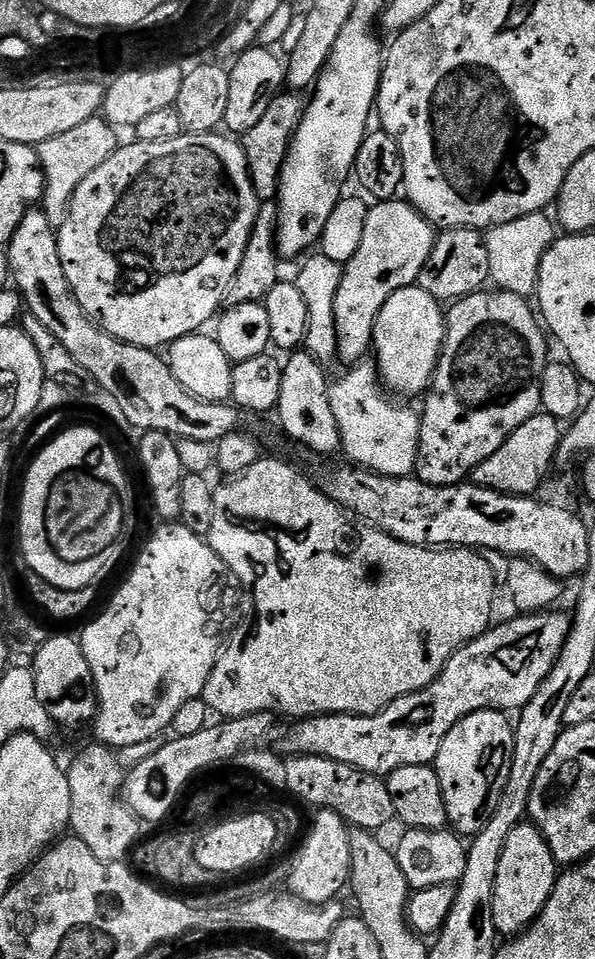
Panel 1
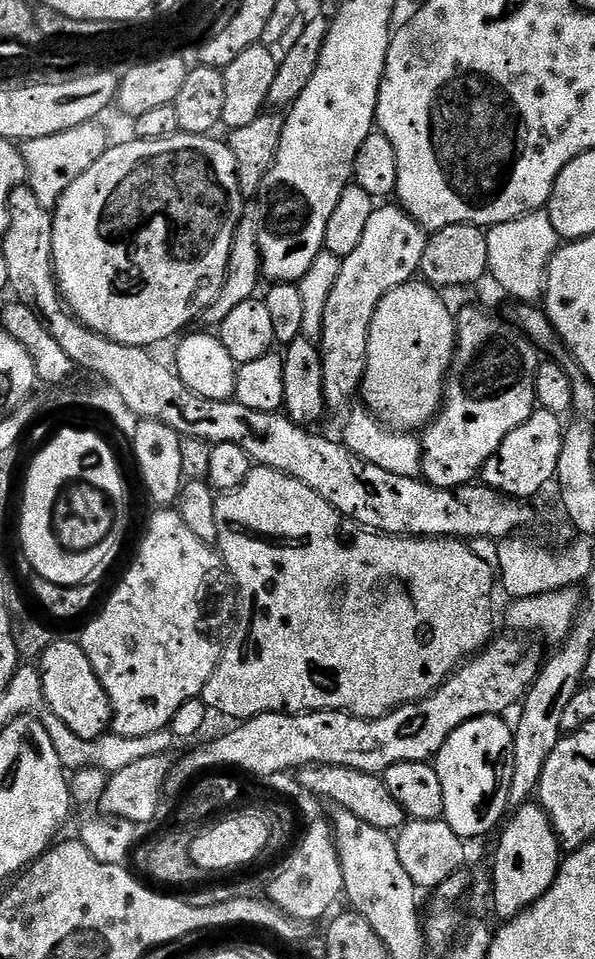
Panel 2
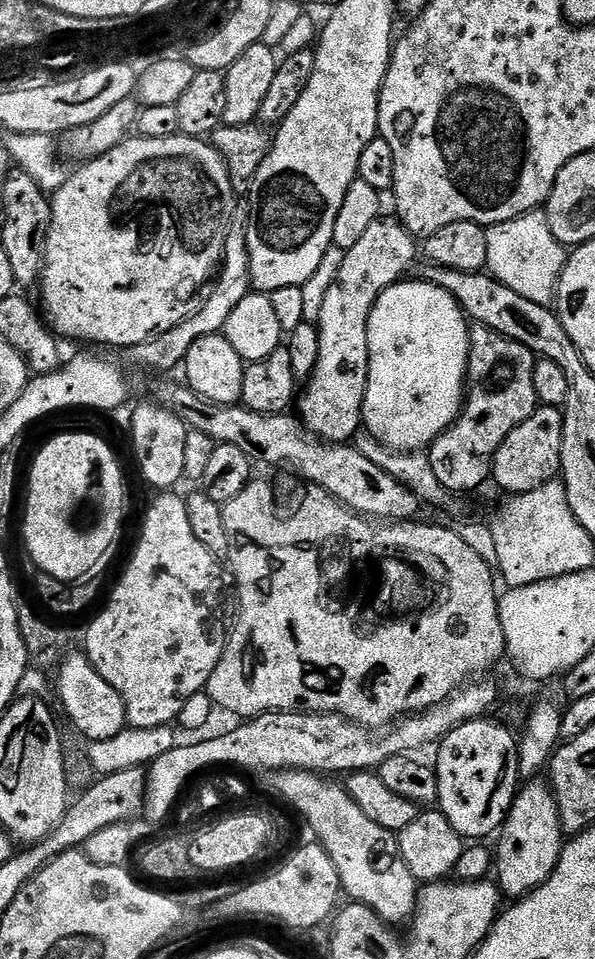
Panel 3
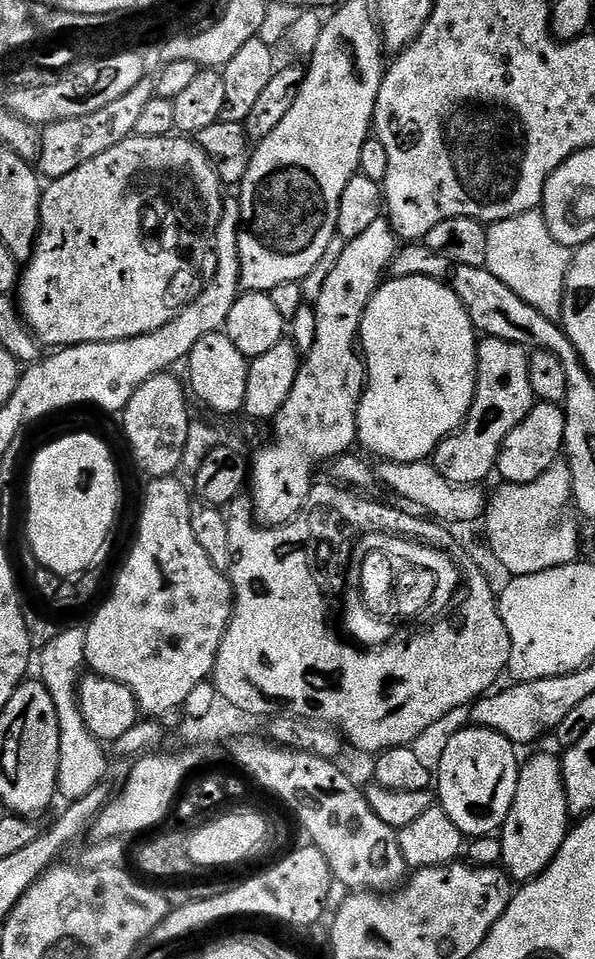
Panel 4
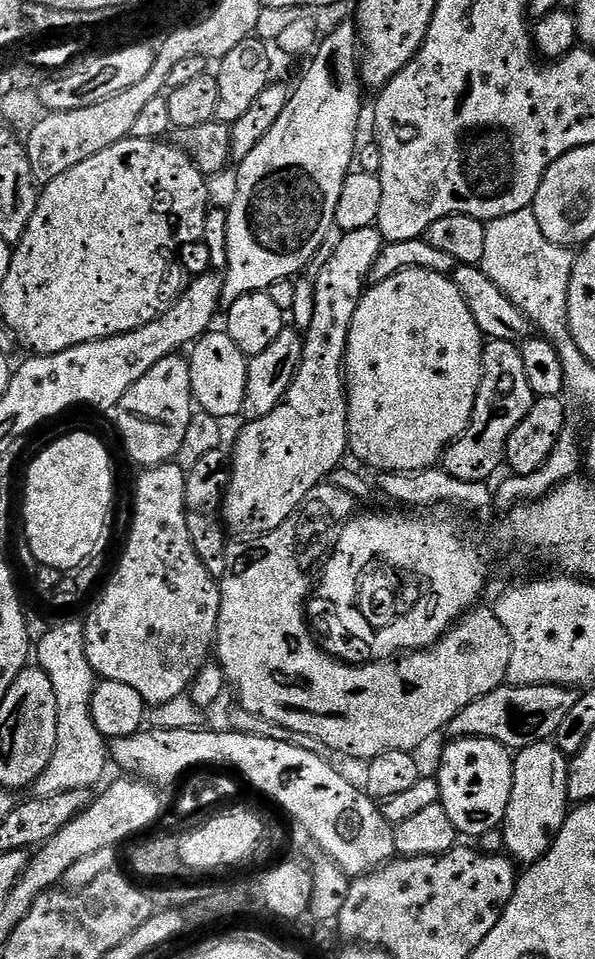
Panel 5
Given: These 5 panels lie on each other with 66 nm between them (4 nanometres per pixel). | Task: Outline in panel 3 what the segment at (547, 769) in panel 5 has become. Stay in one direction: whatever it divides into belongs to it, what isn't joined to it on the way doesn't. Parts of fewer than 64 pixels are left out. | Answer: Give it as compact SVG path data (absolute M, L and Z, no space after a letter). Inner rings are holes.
M540 778L529 779L517 791L508 817L495 837L494 880L505 897L512 896L508 898L526 896L538 886L542 886L542 882L546 882L546 878L550 878L550 874L558 866L560 852L566 843L556 796L551 787L542 781Z

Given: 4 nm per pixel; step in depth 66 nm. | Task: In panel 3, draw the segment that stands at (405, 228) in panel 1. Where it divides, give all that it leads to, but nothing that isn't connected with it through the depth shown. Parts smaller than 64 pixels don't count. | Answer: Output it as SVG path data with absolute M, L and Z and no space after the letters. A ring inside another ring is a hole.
M377 218L374 222L370 222L369 228L362 233L362 238L354 246L346 249L342 266L338 266L338 274L330 282L330 288L322 298L318 318L314 321L318 334L318 362L314 362L312 375L306 381L308 389L305 392L303 389L299 393L298 419L309 432L319 436L321 440L328 441L329 444L347 444L361 431L370 366L368 349L370 310L391 284L401 283L405 279L404 271L407 270L408 264L415 265L418 260L418 244L412 233L407 232L403 224L395 218L384 219Z

